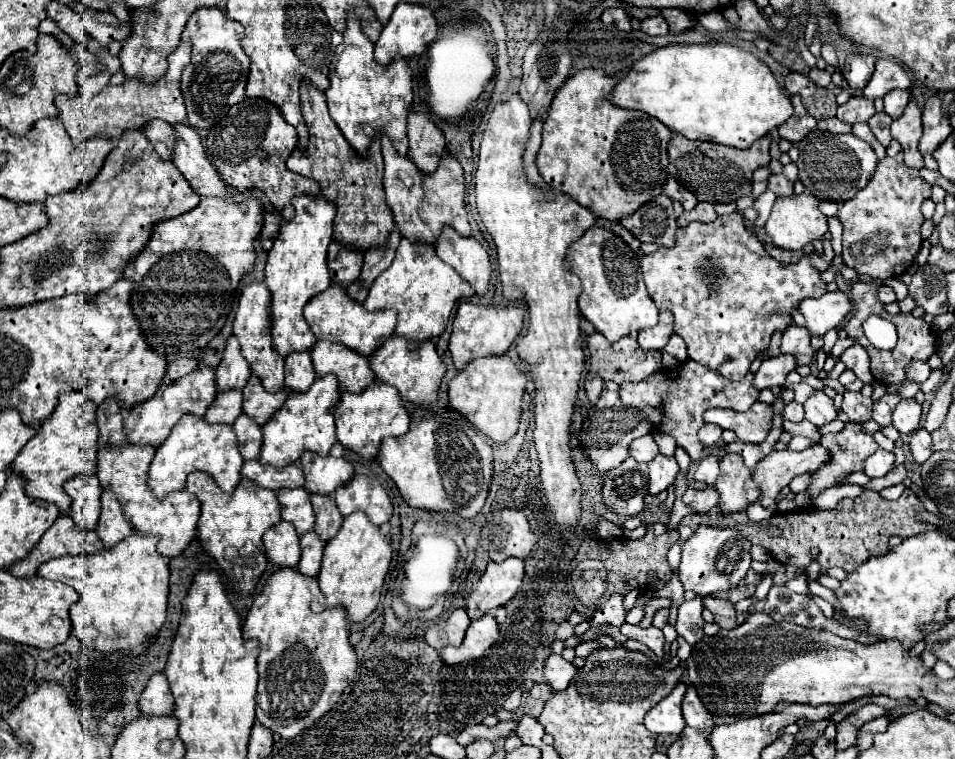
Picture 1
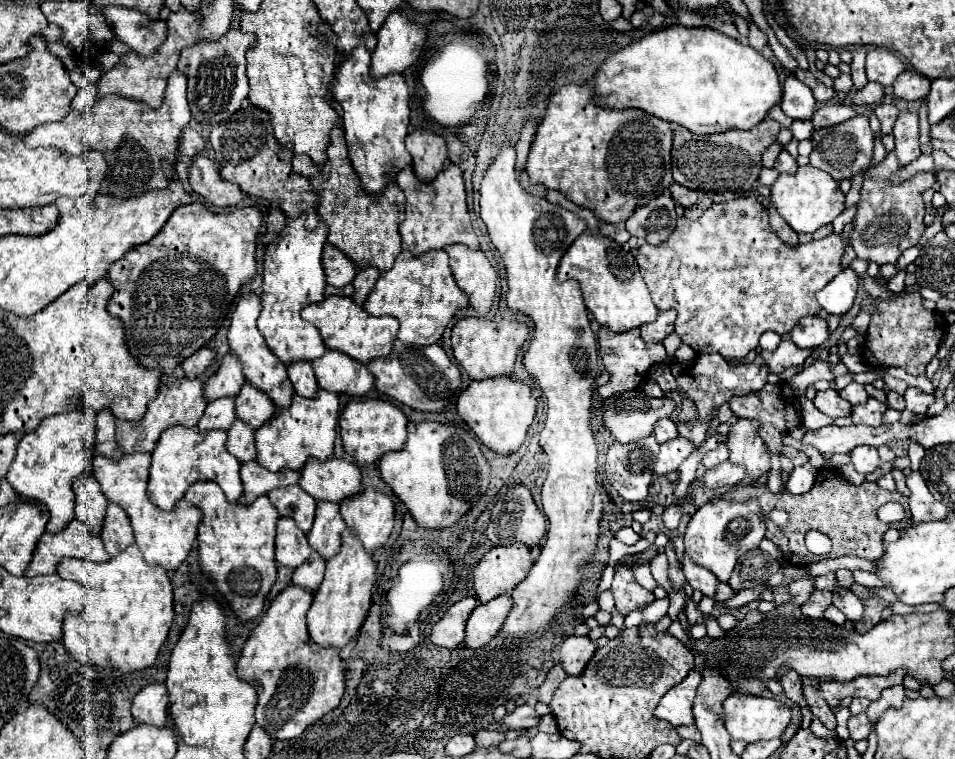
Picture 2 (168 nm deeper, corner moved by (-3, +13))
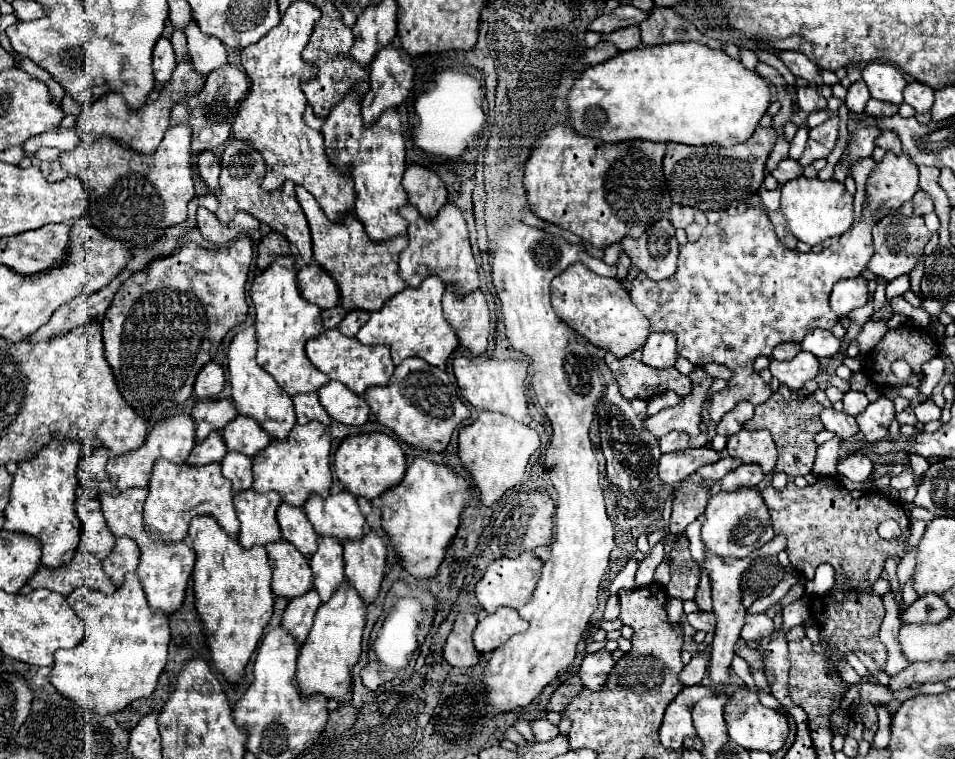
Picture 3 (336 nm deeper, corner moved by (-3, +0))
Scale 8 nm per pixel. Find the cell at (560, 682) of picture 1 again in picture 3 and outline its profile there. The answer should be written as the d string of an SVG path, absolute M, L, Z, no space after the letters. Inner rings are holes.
M600 649L584 657L578 675L584 681L584 687L588 687L590 691L600 691L606 685L608 675L614 669L614 665L616 661L612 659L612 653L608 649Z

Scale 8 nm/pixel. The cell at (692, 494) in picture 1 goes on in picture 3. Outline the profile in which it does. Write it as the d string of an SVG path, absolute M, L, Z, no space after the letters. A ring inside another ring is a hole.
M746 463L728 473L722 481L720 487L724 491L734 491L738 487L756 487L764 479L764 471L760 469L758 463Z

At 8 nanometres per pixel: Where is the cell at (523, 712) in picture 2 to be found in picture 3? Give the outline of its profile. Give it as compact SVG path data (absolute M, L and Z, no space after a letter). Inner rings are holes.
M548 719L534 721L534 723L532 723L532 731L534 731L534 735L536 735L536 741L550 741L550 739L554 739L556 735L560 735L558 727L552 725Z

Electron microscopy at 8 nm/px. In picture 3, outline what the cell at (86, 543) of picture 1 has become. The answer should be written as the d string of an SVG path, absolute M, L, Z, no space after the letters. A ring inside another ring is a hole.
M80 551L74 553L72 561L64 569L54 571L54 569L40 567L34 573L34 577L20 589L20 593L28 595L40 587L56 591L64 597L68 597L72 593L72 589L78 589L78 587L90 587L90 589L96 589L106 595L116 591L112 581L108 581L108 577L102 569L102 563L96 561L96 557L82 555Z

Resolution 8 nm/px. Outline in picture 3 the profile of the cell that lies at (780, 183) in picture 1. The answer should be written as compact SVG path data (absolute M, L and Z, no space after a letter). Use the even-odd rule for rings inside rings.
M786 157L786 159L782 159L782 161L778 163L778 167L772 171L772 175L774 175L774 179L776 179L780 185L784 185L786 181L792 181L792 179L796 179L796 177L802 175L802 165L800 165L798 161Z

